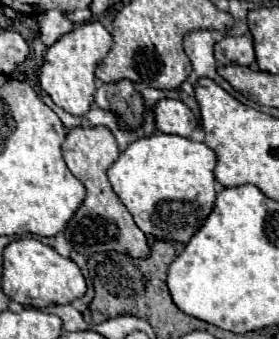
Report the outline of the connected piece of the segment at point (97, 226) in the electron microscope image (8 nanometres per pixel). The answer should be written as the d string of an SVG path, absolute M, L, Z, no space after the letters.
M106 127L72 129L72 131L68 131L68 135L62 143L62 153L64 153L64 161L66 161L68 169L72 171L72 175L78 177L86 187L86 199L64 231L66 239L72 243L74 251L82 253L84 257L90 257L92 253L118 251L118 253L126 253L136 259L146 259L150 255L148 241L146 241L144 233L138 229L138 225L134 223L130 211L124 207L124 203L114 193L114 189L106 177L106 171L120 155L120 149L118 149L116 139L110 133L110 129L106 129Z

